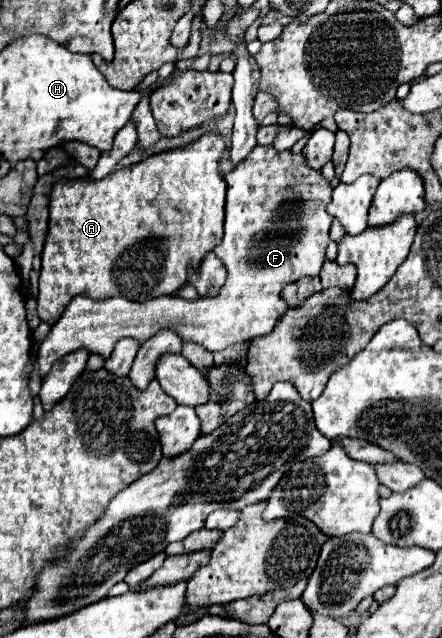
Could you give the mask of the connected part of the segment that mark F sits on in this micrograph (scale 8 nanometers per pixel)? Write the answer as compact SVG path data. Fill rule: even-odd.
M255 146L251 156L243 160L237 168L225 174L227 182L227 204L225 204L225 234L221 244L213 248L219 260L227 268L227 280L217 296L199 296L197 300L183 302L179 296L159 296L149 302L131 302L127 298L107 298L91 300L87 296L77 296L71 300L57 324L53 324L49 336L39 346L39 374L41 378L49 372L51 364L65 354L85 346L89 352L97 352L109 358L113 346L119 338L135 338L139 342L151 338L159 328L173 328L183 340L193 340L211 352L223 350L237 342L247 342L257 336L267 336L275 328L277 320L287 312L287 302L281 298L285 284L297 282L303 276L317 276L325 260L325 250L329 244L329 228L333 216L327 214L327 204L331 200L331 186L323 178L321 170L315 170L303 160L303 154L293 154L291 150L277 152L273 146Z

